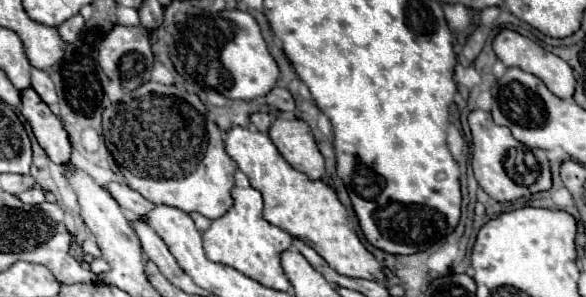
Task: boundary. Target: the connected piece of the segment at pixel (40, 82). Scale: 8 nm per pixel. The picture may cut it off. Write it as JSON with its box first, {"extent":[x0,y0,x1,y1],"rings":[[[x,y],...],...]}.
{"extent":[31,68,57,106],"rings":[[[33,68],[33,70],[31,70],[31,86],[33,86],[33,90],[41,96],[41,100],[43,100],[47,106],[57,104],[55,86],[53,86],[53,82],[51,82],[51,78],[49,78],[47,72]]]}

